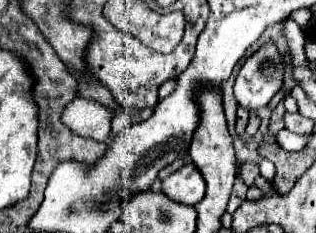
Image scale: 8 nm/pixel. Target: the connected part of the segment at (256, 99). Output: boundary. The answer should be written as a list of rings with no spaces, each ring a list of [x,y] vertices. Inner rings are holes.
[[[266,43],[242,65],[234,83],[236,101],[248,111],[266,107],[268,101],[280,91],[282,71],[284,61],[280,59],[276,45]]]

